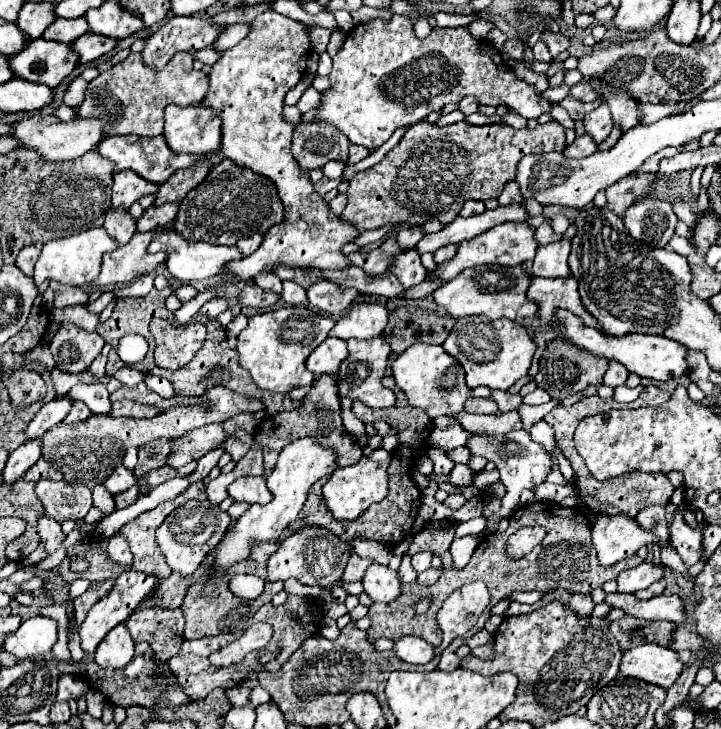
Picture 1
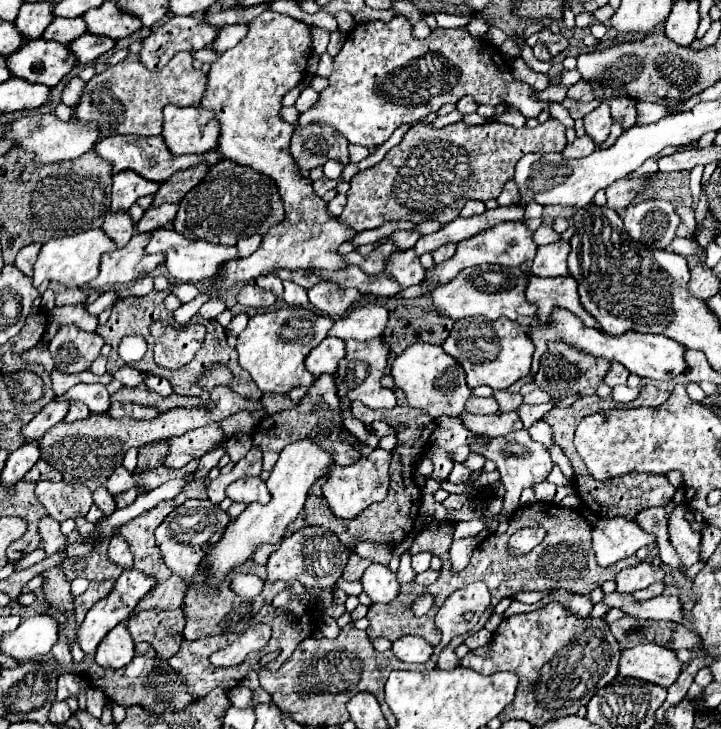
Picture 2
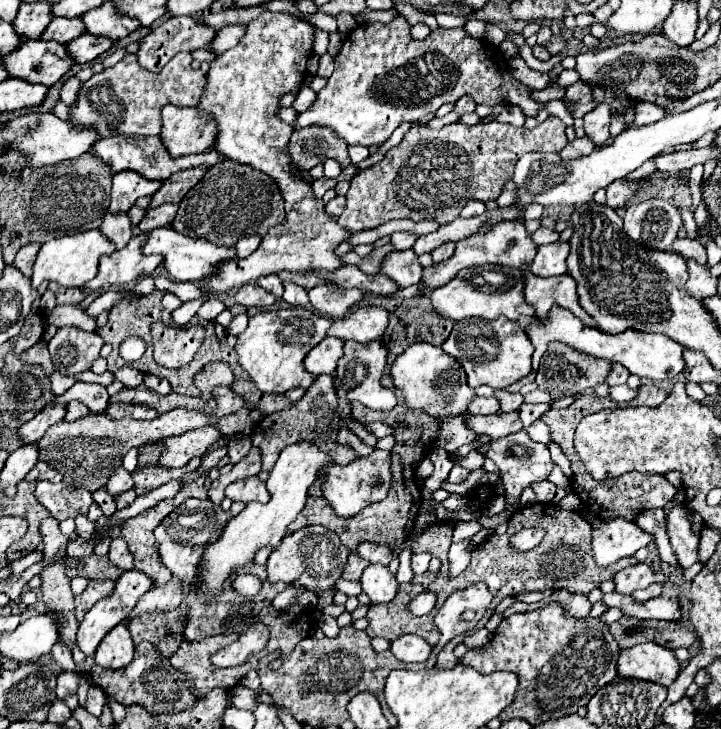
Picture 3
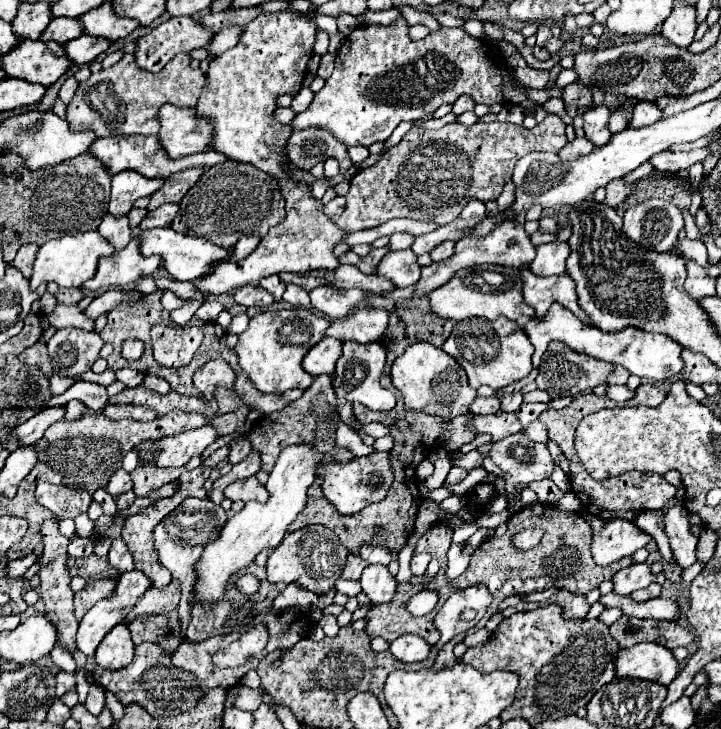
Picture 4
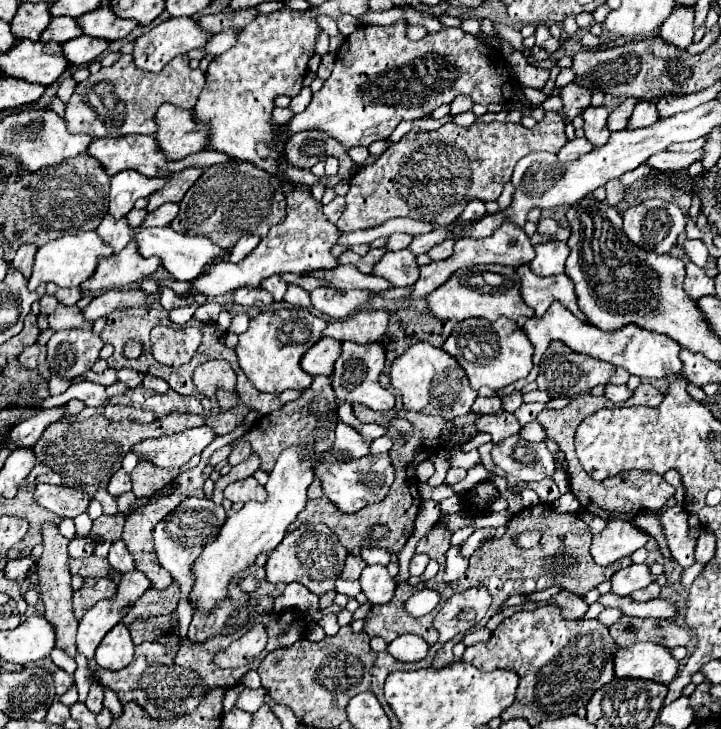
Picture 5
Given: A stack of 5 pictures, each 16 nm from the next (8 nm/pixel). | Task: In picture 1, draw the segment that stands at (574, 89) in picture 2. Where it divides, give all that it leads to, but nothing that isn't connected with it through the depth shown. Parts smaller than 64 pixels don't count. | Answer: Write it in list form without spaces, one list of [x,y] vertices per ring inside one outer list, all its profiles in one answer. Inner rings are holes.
[[[582,80],[582,82],[578,82],[578,84],[574,84],[572,88],[570,88],[570,92],[568,92],[572,98],[578,98],[578,100],[582,100],[582,102],[592,102],[592,100],[596,100],[596,92],[592,90],[592,86],[586,82],[586,80]]]

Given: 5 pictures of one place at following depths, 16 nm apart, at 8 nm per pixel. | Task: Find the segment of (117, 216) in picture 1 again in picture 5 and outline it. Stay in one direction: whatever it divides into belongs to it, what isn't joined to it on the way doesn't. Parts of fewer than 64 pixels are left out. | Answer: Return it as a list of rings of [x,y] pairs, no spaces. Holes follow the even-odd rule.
[[[104,216],[100,226],[96,228],[96,234],[104,242],[108,242],[108,246],[112,246],[114,252],[120,252],[132,240],[132,230],[130,230],[126,218],[114,220],[112,216]]]

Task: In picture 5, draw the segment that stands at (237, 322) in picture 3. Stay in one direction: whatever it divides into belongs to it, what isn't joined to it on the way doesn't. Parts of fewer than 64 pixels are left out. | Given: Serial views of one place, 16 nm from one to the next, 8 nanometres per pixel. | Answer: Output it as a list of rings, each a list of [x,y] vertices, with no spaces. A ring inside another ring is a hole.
[[[239,314],[232,319],[228,332],[244,333],[249,326],[250,318],[246,314]]]

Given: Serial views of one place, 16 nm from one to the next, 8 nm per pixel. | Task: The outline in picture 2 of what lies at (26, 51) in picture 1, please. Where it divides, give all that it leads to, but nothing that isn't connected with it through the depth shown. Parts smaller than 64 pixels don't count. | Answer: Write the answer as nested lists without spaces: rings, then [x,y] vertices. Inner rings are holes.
[[[26,40],[16,52],[6,56],[6,66],[12,76],[28,82],[56,86],[76,64],[74,56],[68,54],[68,46],[60,42]]]

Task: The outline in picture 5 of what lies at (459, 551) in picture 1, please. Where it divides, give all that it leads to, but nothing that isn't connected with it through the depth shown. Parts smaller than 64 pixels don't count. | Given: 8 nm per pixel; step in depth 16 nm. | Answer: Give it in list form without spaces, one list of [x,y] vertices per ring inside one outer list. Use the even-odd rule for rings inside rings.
[[[452,546],[446,552],[446,570],[444,570],[444,582],[456,582],[458,578],[464,576],[464,572],[468,570],[468,560],[460,556],[458,546]]]

